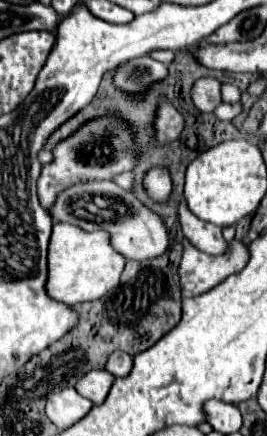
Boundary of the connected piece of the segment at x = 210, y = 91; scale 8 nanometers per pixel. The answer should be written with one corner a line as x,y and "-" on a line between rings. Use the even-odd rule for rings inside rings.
202,77
192,85
192,103
196,109
204,113
212,113
218,103
222,101
220,97
220,81
214,77

